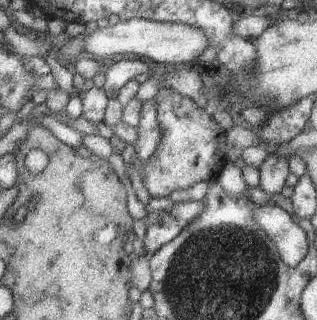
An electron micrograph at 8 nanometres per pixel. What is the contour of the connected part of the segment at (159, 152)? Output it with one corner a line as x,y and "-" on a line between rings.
161,87
153,98
156,103
160,140
152,159
141,171
143,185
152,198
168,197
171,192
187,189
194,184
213,180
226,164
225,131
211,115
197,107
193,100
181,96
168,87

